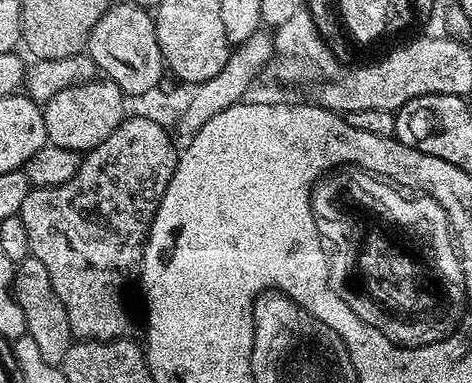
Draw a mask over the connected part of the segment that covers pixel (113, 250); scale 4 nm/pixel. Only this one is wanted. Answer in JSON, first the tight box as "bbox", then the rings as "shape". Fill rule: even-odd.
{"bbox":[19,117,178,340],"shape":[[[126,117],[102,145],[81,158],[78,173],[70,181],[53,187],[32,187],[22,201],[19,217],[30,236],[31,258],[46,265],[50,285],[54,285],[54,293],[66,305],[66,317],[70,317],[70,329],[77,340],[127,339],[133,334],[124,294],[137,278],[154,213],[166,193],[166,185],[170,185],[170,177],[174,177],[178,147],[168,135],[169,128],[162,124],[144,117]]]}

